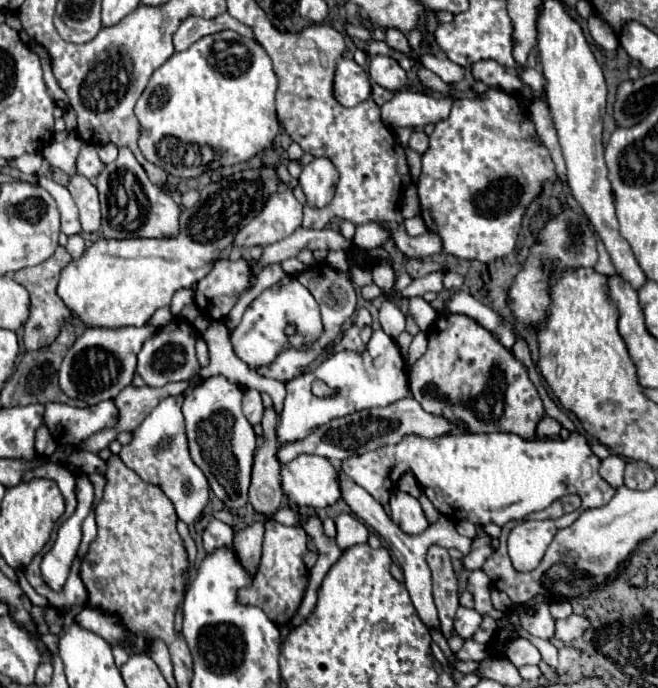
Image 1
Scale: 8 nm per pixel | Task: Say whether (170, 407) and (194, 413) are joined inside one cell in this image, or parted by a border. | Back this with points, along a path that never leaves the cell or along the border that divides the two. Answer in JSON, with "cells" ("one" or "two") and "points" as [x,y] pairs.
{"cells":"two","points":[[184,395],[182,411],[184,425],[186,425],[188,449],[190,450],[193,462],[199,466],[207,477],[211,491]]}

